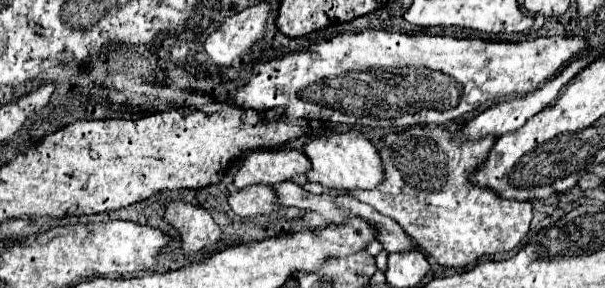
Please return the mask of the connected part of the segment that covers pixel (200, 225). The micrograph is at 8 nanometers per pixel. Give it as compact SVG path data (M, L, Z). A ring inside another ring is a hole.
M174 202L166 208L166 218L180 232L182 252L200 250L214 244L220 238L220 228L212 220L210 212L184 202Z

